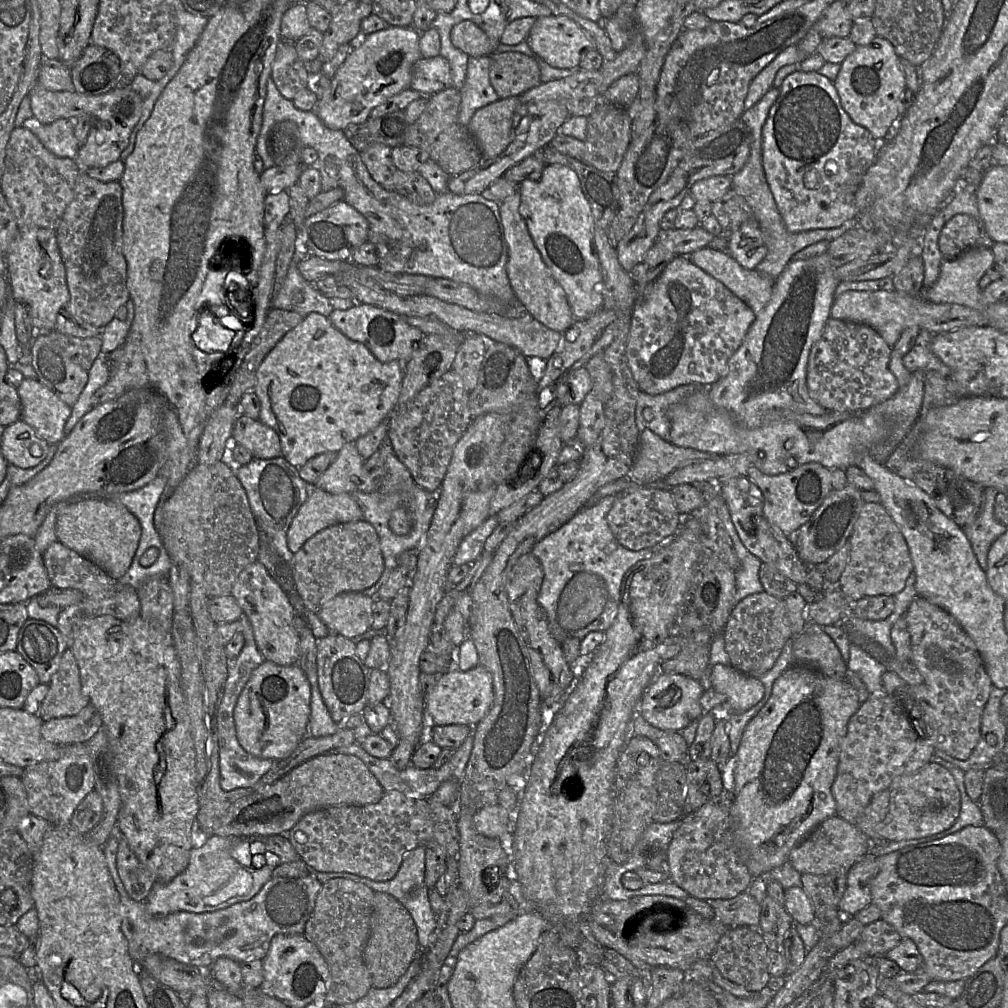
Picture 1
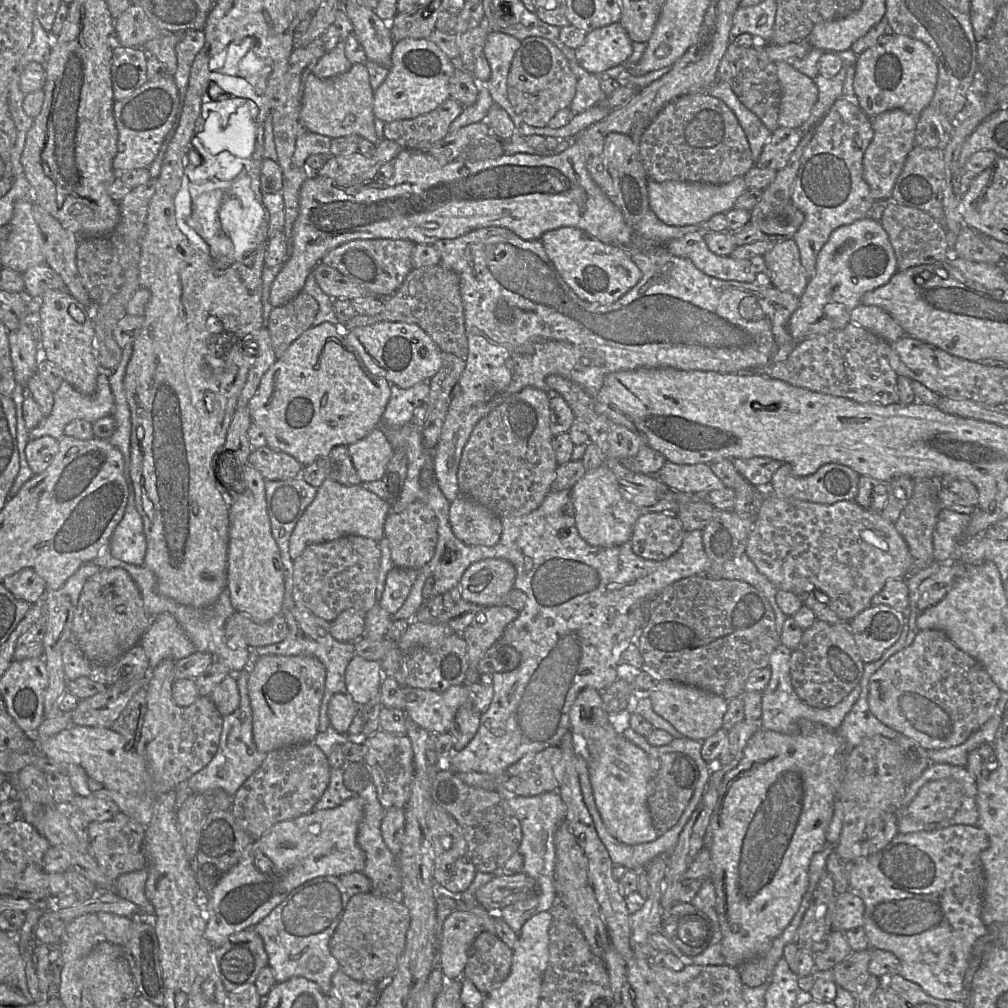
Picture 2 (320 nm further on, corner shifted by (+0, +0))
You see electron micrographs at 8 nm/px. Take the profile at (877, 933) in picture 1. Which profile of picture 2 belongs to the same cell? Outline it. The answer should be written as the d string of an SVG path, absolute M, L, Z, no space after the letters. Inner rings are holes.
M872 948L852 953L831 970L831 978L837 986L858 995L864 988L869 973L869 963L872 958Z

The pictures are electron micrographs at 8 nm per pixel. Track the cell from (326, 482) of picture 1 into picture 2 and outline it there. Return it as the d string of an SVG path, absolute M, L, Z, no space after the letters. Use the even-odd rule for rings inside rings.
M379 428L349 445L348 451L362 483L381 480L394 454L394 448Z

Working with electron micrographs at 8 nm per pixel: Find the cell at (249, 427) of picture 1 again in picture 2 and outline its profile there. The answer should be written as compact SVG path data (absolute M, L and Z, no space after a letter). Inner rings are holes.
M269 446L253 449L248 464L257 469L265 480L288 480L302 477L304 466L293 456Z

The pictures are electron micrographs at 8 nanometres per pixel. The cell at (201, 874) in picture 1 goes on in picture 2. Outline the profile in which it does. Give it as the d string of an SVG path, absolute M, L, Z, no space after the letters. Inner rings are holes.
M357 795L335 808L312 811L275 824L253 842L209 896L203 898L205 938L216 948L231 935L253 928L294 888L315 877L362 872L365 853L356 838L363 813L364 801Z

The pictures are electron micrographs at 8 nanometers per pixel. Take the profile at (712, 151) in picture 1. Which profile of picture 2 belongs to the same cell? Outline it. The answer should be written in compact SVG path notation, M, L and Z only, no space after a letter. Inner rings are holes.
M778 127L763 147L755 166L776 171L784 168L802 139L800 128Z

